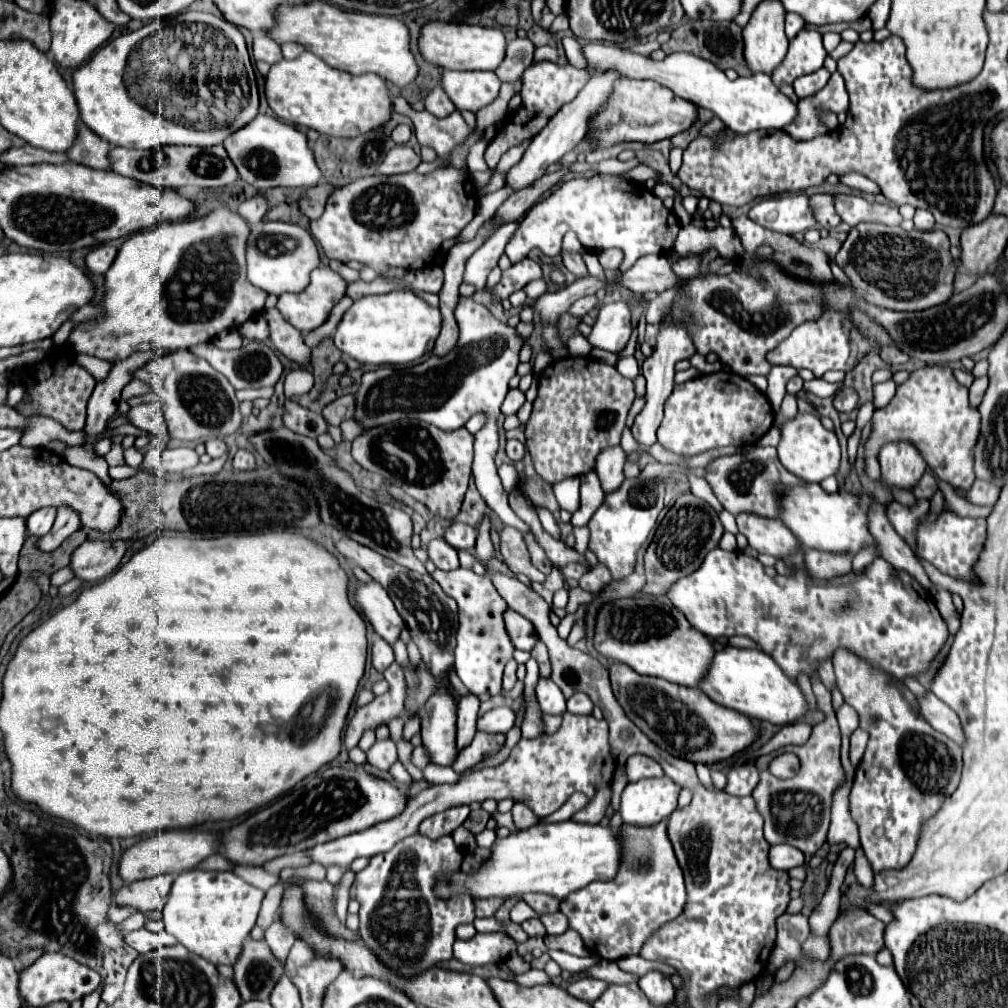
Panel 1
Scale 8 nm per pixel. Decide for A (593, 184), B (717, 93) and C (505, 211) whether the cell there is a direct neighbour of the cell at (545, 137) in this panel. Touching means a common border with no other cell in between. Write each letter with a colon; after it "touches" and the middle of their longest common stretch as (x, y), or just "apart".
A: apart
B: touches (608, 72)
C: touches (530, 184)

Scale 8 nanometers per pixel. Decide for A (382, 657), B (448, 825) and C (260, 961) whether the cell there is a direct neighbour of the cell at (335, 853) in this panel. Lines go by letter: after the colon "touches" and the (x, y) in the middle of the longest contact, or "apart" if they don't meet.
A: apart
B: touches (440, 812)
C: apart

